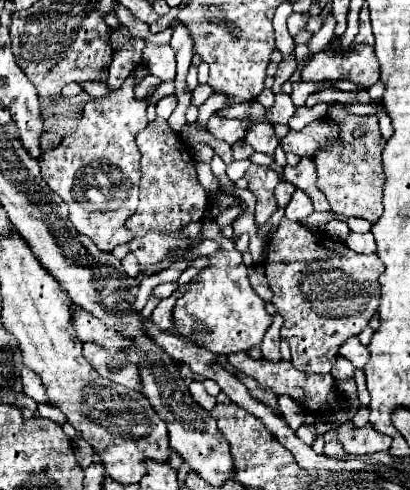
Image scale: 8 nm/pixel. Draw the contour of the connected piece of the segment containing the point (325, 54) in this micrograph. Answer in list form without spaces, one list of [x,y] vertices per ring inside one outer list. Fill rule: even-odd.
[[[333,45],[311,57],[309,65],[301,71],[301,81],[339,81],[351,79],[357,85],[371,87],[379,81],[379,63],[373,47],[353,45],[353,49],[333,51]]]

